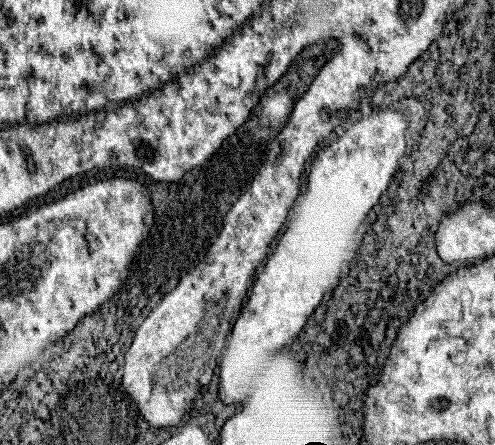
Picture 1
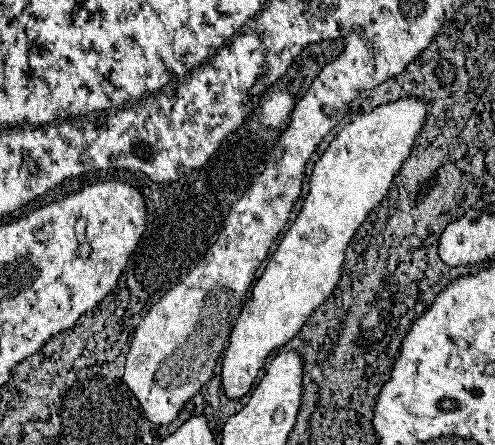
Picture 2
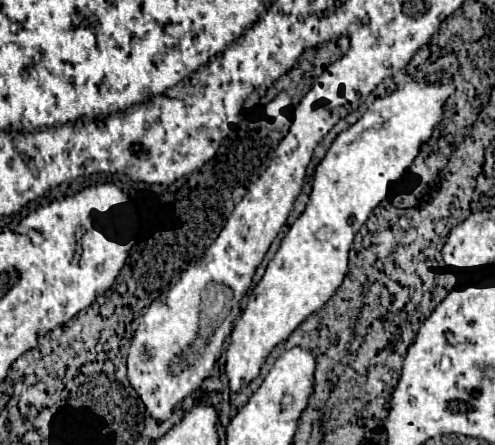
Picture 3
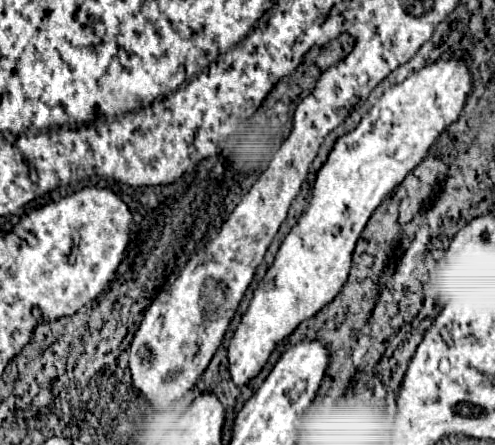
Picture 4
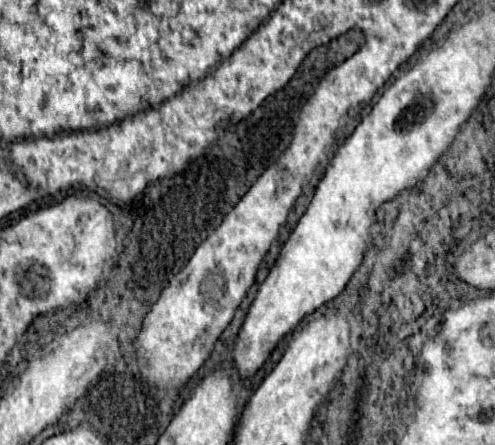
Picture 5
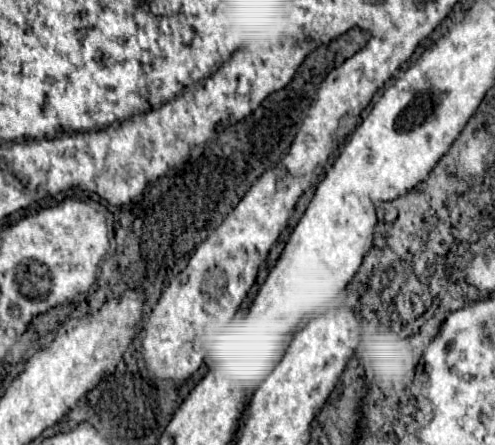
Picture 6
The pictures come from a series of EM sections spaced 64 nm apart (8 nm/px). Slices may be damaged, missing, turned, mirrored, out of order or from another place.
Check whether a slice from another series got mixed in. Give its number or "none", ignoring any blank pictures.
none

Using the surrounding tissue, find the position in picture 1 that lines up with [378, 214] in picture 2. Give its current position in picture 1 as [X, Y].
[378, 214]

